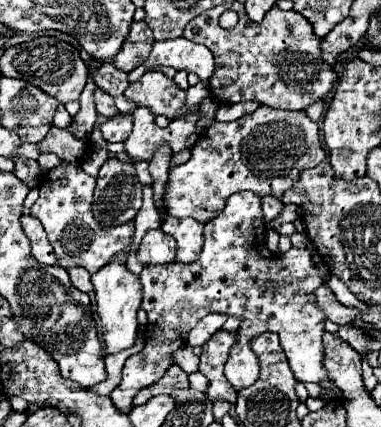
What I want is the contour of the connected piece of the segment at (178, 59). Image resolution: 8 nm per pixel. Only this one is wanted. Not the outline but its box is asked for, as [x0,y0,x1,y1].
[145,37,215,81]

